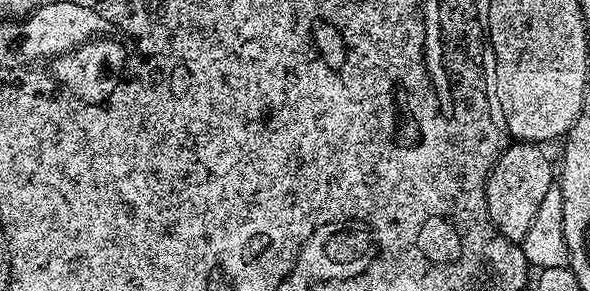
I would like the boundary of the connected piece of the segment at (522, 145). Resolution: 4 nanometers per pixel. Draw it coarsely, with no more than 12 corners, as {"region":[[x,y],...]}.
{"region":[[515,141],[485,186],[493,226],[521,243],[548,188],[541,145]]}

